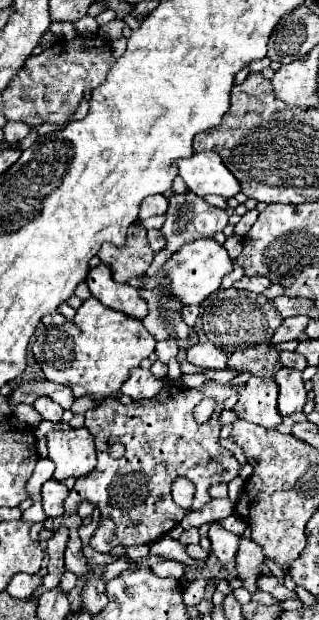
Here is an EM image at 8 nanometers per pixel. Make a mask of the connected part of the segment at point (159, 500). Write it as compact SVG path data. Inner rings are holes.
M205 382L199 388L179 388L169 384L149 400L125 406L109 396L103 398L99 406L85 412L85 428L95 438L99 460L93 472L77 478L63 508L65 514L77 514L81 502L91 502L99 510L101 522L91 538L91 546L97 552L111 552L115 546L129 548L133 544L149 544L175 528L187 514L187 510L173 502L171 484L175 478L187 476L187 480L195 484L191 510L197 510L211 500L209 488L213 484L231 482L239 474L241 464L229 450L217 444L221 430L217 418L223 412L225 398L233 392L231 386L217 382ZM205 396L215 398L217 408L209 422L197 424L193 408ZM117 442L125 446L123 458L113 458L109 454L109 444Z

